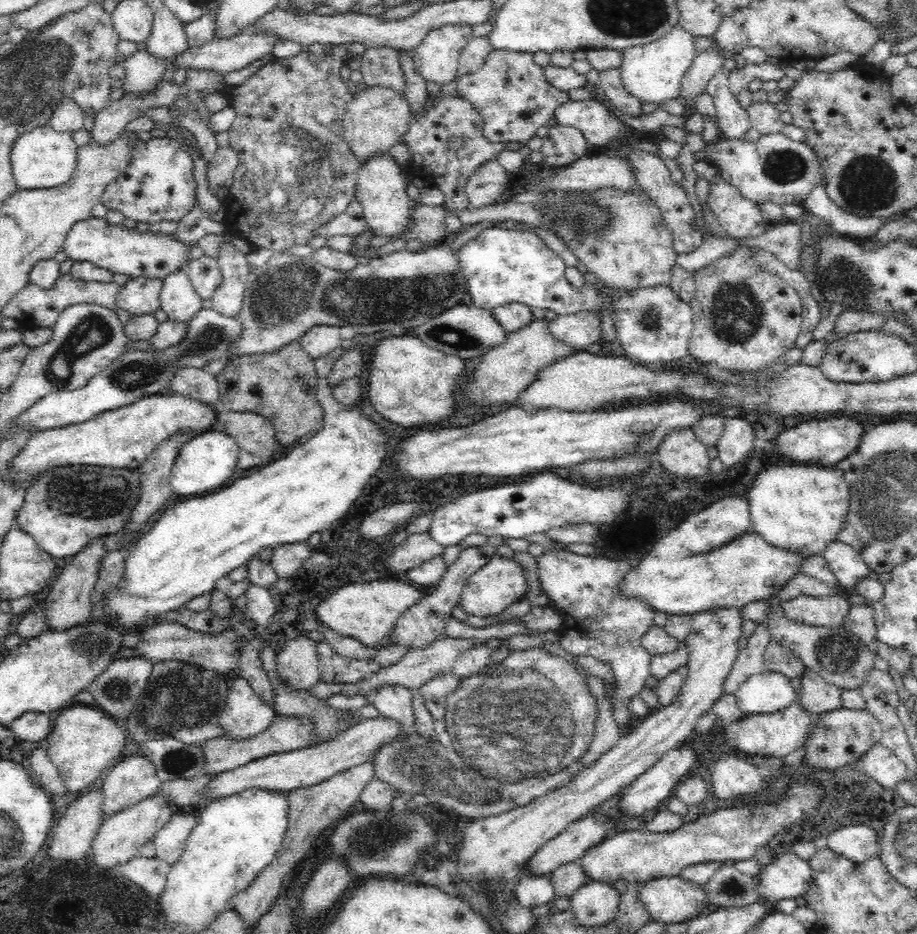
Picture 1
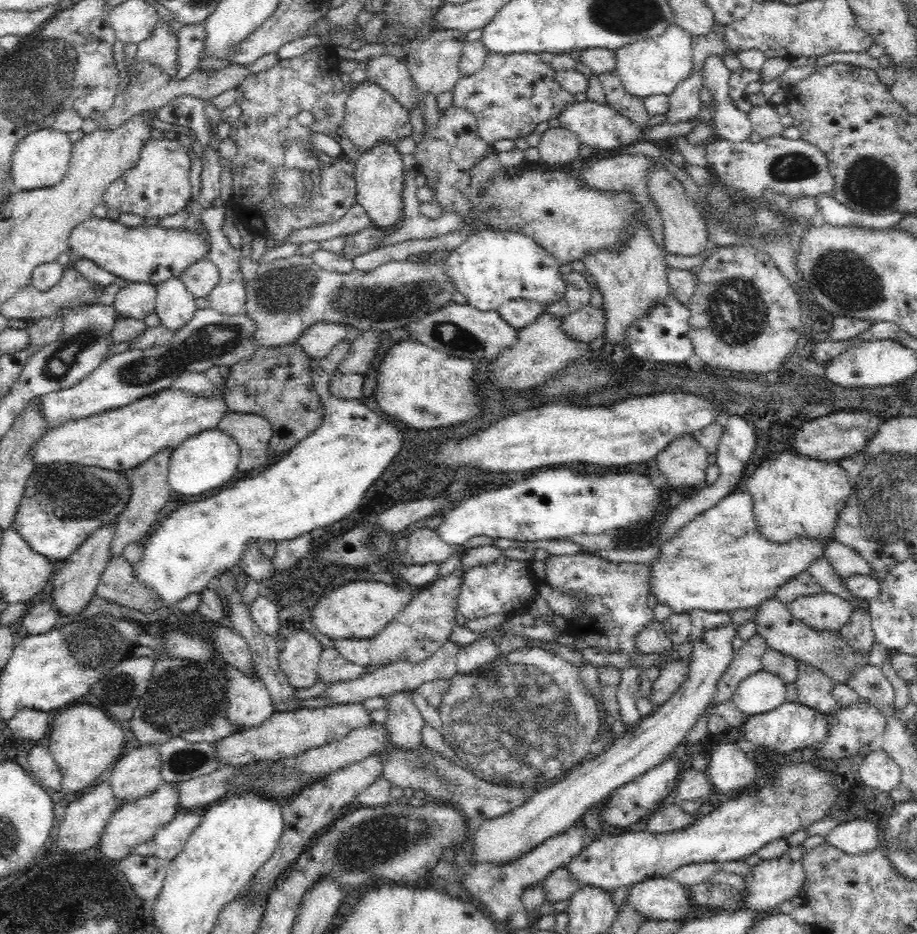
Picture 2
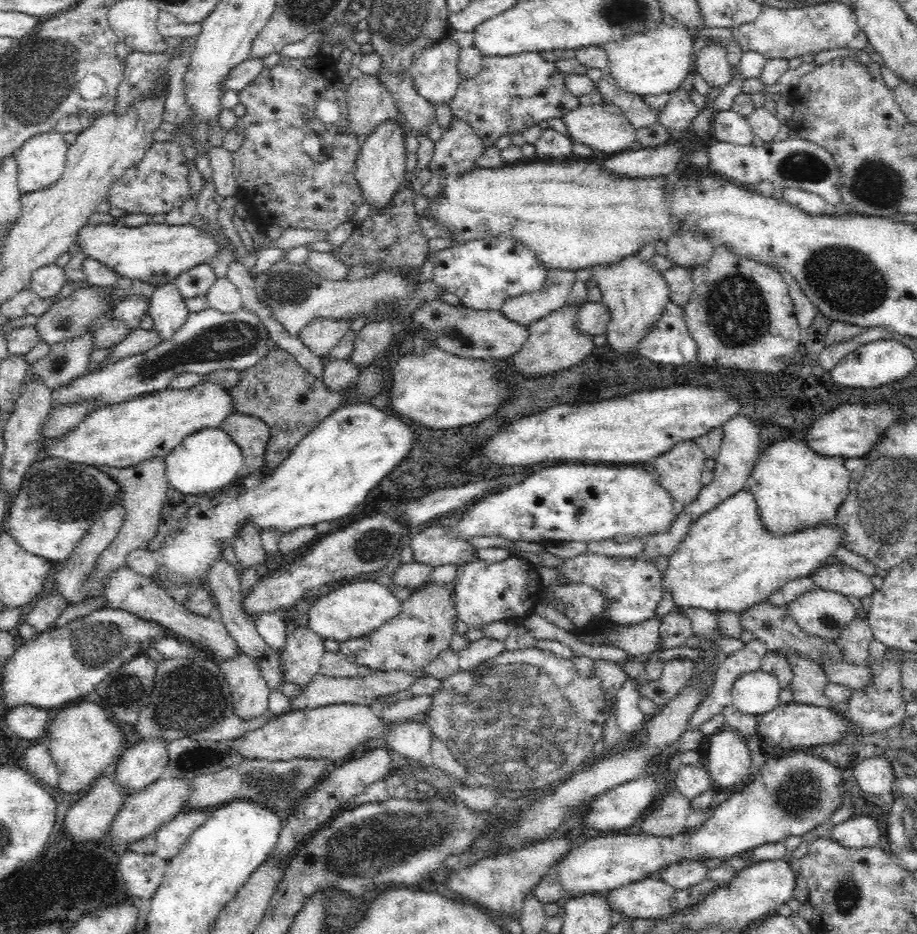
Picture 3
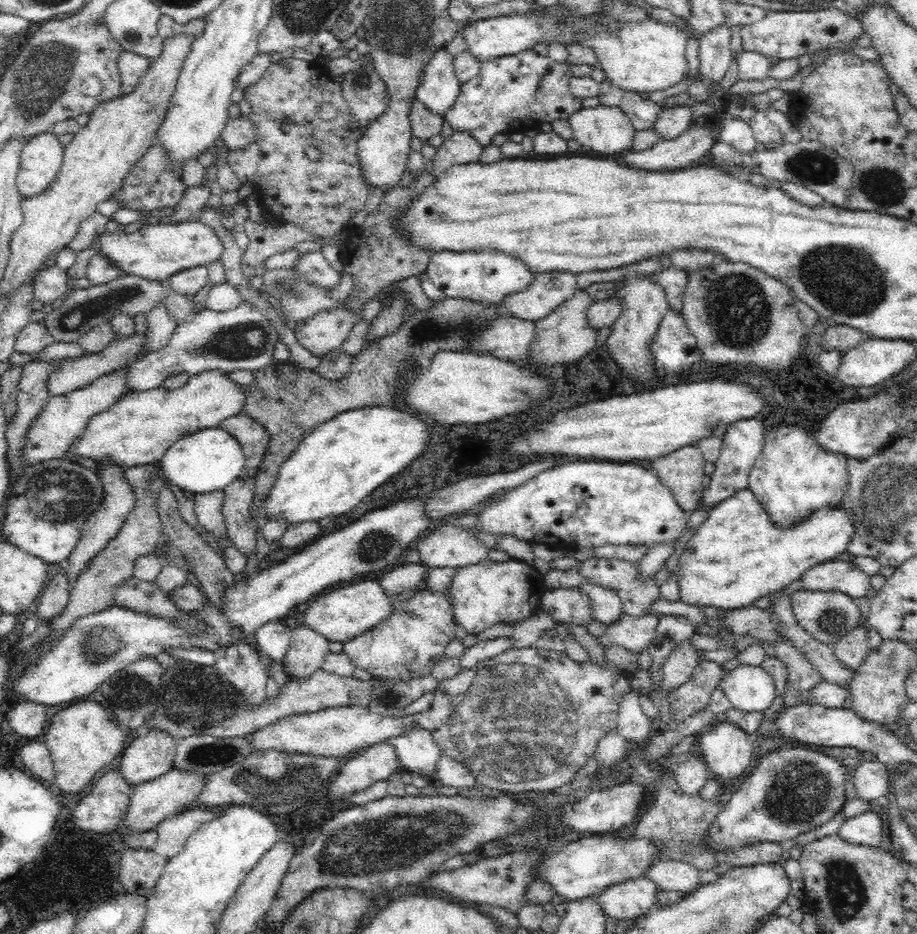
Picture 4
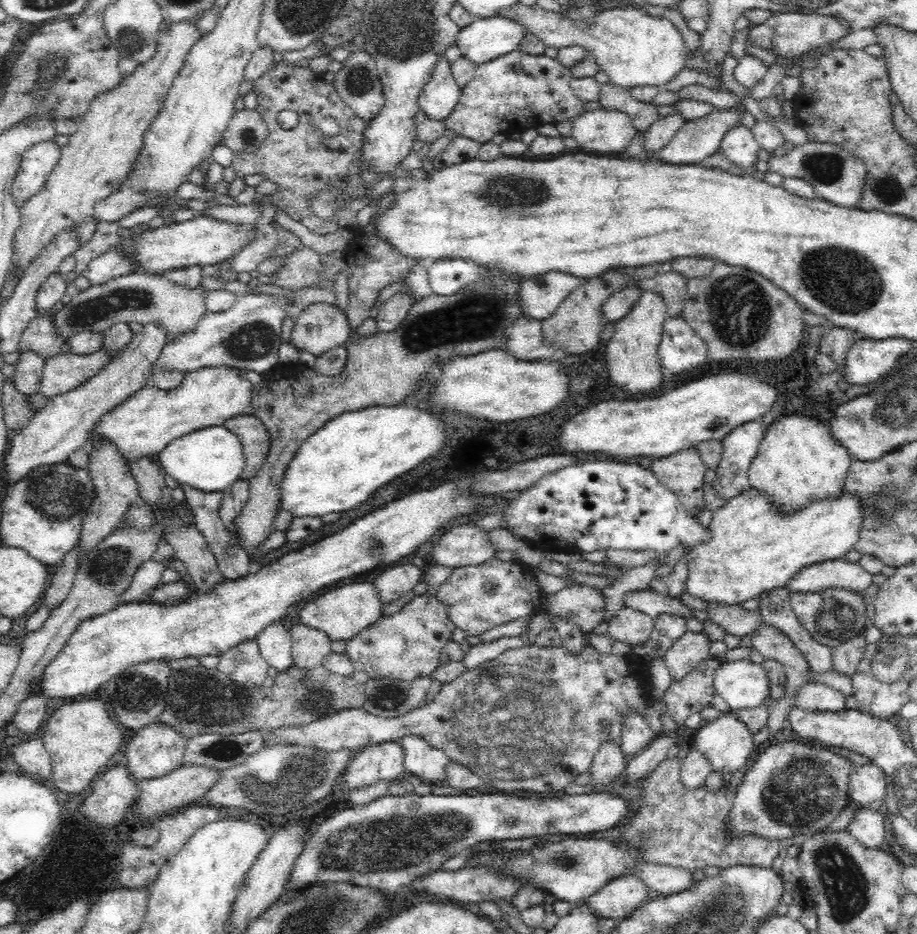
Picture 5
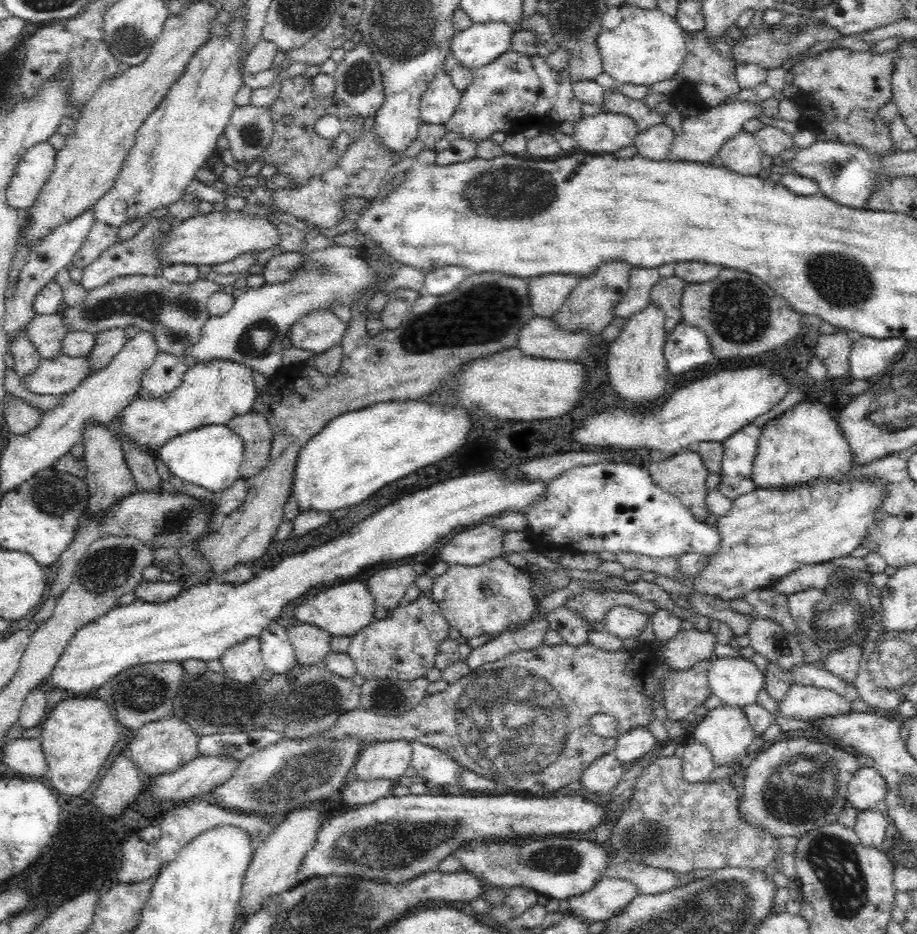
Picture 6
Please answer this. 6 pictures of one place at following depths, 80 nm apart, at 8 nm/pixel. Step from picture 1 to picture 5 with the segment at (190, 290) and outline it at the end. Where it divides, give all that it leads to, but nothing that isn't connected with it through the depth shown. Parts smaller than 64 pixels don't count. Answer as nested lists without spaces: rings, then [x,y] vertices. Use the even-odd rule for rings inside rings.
[[[146,325],[141,332],[133,335],[122,352],[114,355],[104,368],[100,368],[84,384],[64,394],[49,397],[19,433],[10,434],[10,447],[5,459],[7,487],[14,486],[14,483],[20,482],[40,466],[67,463],[70,455],[87,446],[94,426],[106,413],[143,386],[148,386],[146,374],[150,374],[164,347],[164,331],[156,325]]]

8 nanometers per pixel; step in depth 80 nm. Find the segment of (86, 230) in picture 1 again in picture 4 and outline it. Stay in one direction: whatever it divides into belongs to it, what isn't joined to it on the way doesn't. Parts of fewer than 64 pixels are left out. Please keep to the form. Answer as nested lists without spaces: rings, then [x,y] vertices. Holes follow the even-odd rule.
[[[198,217],[174,224],[142,224],[128,231],[119,228],[112,234],[96,236],[94,241],[100,245],[100,256],[110,260],[124,274],[134,274],[151,281],[167,282],[172,274],[216,262],[224,254],[223,240]]]

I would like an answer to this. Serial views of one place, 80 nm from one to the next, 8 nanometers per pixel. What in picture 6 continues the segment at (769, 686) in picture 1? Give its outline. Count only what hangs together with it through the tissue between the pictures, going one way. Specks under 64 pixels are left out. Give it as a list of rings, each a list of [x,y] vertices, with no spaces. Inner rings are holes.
[[[713,656],[710,663],[712,666],[706,672],[708,686],[723,704],[745,707],[755,703],[764,684],[764,672],[752,661],[742,656]]]

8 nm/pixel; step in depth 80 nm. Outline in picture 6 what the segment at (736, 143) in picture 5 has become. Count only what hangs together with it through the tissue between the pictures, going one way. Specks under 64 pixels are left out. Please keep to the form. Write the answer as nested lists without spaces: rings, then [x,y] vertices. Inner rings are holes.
[[[744,130],[727,139],[716,157],[724,168],[744,176],[756,176],[762,170],[761,148],[755,136]]]

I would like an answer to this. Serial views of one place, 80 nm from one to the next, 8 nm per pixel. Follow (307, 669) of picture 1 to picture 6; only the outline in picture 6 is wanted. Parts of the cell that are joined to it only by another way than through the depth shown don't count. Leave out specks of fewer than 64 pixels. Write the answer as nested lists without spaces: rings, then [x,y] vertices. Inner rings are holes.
[[[300,623],[288,627],[287,633],[294,647],[297,662],[302,666],[310,666],[322,661],[331,651],[332,636],[327,630]]]

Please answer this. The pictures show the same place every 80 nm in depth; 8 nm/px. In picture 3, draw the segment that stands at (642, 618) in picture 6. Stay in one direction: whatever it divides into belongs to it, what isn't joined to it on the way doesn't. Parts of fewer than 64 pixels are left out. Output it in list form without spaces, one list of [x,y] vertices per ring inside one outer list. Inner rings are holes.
[[[655,613],[654,617],[638,622],[638,624],[626,624],[619,630],[612,630],[606,637],[596,638],[594,634],[580,633],[577,639],[600,646],[610,646],[626,651],[629,655],[645,655],[658,648],[660,644],[659,624],[662,616]]]

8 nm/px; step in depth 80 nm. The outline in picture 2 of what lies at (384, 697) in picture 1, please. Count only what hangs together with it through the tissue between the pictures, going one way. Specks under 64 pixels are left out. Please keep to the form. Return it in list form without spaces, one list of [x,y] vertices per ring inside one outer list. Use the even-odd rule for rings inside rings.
[[[392,693],[390,698],[390,706],[385,707],[388,720],[384,726],[389,736],[388,744],[402,747],[406,751],[424,745],[422,730],[426,722],[416,705],[404,693]]]

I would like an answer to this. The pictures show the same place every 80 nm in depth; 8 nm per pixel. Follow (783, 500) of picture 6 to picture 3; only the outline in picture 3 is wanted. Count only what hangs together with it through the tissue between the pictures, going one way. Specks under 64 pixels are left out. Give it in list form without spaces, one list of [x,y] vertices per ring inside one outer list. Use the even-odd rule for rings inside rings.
[[[748,489],[739,491],[720,503],[691,524],[687,535],[669,556],[668,568],[663,574],[663,586],[664,590],[672,593],[675,606],[704,609],[710,612],[714,610],[740,612],[749,609],[766,601],[770,594],[781,590],[788,582],[808,577],[816,567],[822,566],[826,558],[830,558],[835,550],[844,547],[844,531],[836,523],[838,514],[834,520],[811,527],[804,532],[780,536],[770,534],[770,531],[762,525],[756,499]]]

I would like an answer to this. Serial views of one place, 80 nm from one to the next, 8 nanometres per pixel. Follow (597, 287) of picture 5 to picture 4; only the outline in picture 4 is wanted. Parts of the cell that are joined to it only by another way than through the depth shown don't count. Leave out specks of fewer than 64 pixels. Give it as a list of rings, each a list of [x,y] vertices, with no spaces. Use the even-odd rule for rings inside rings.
[[[577,289],[574,294],[562,302],[557,309],[554,309],[548,316],[535,321],[535,337],[529,344],[532,362],[534,364],[566,364],[572,360],[580,360],[590,350],[596,348],[597,329],[588,320],[589,306],[594,300],[587,294],[586,289]]]

